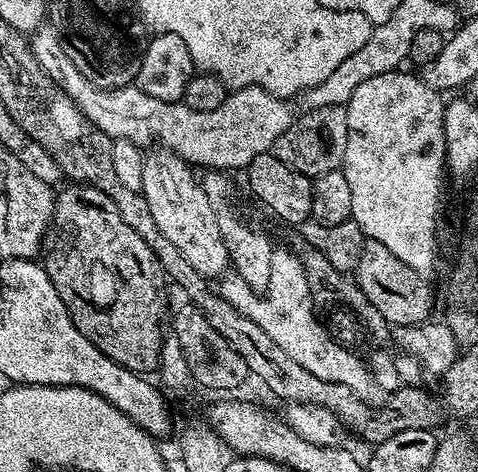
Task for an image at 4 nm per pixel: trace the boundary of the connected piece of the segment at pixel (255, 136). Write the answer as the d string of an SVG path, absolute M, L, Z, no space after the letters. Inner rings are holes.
M50 26L35 29L29 40L37 62L57 82L65 94L81 110L85 119L97 130L110 136L112 141L127 140L130 144L146 146L160 140L162 147L176 152L192 166L203 170L246 169L257 154L272 151L277 138L289 130L293 123L291 108L286 99L269 94L263 88L236 88L217 106L217 110L189 110L182 102L161 102L161 98L149 98L137 86L125 88L98 88L73 66L59 35Z

